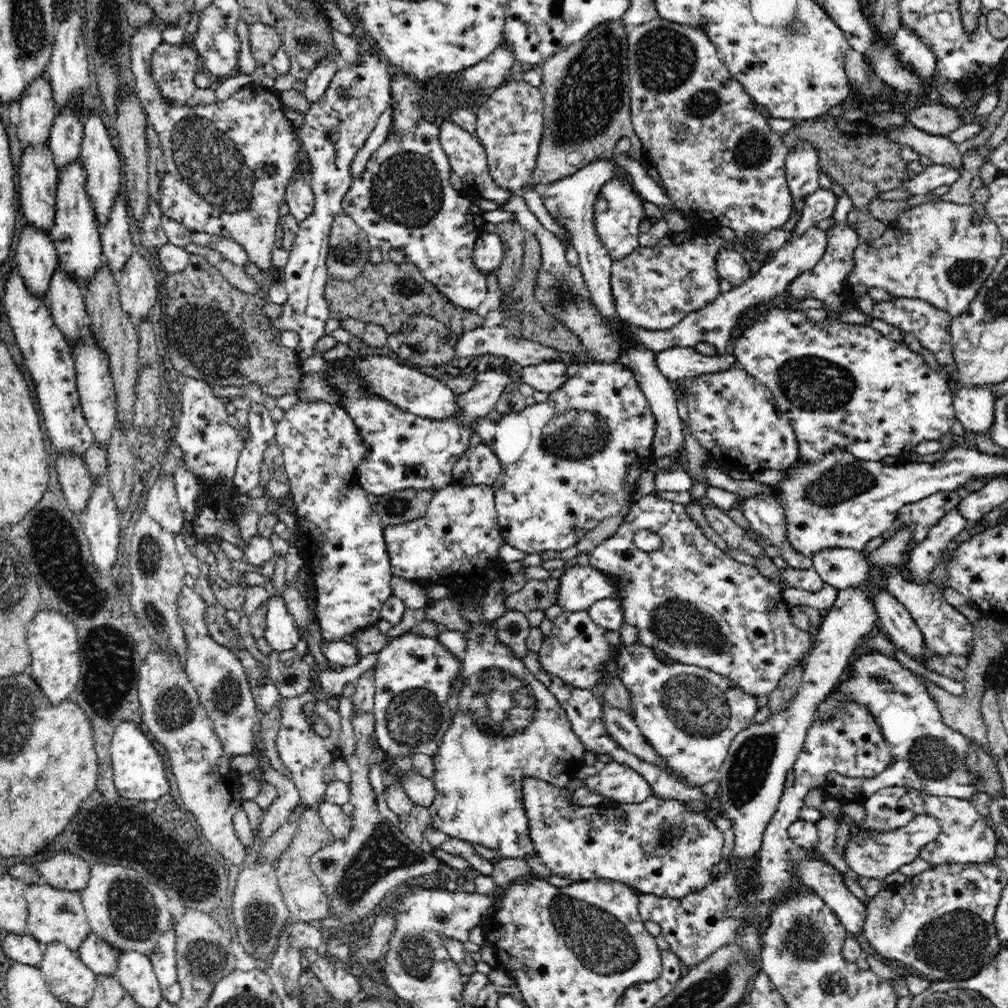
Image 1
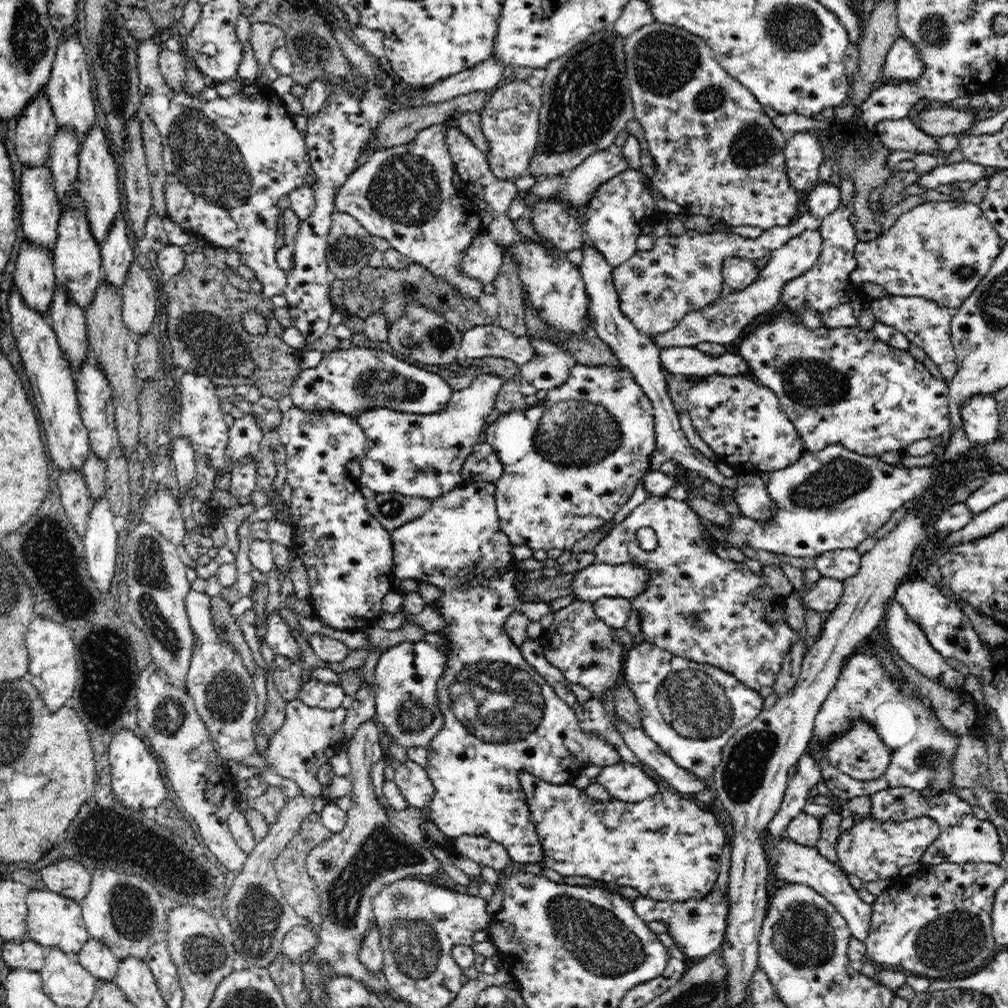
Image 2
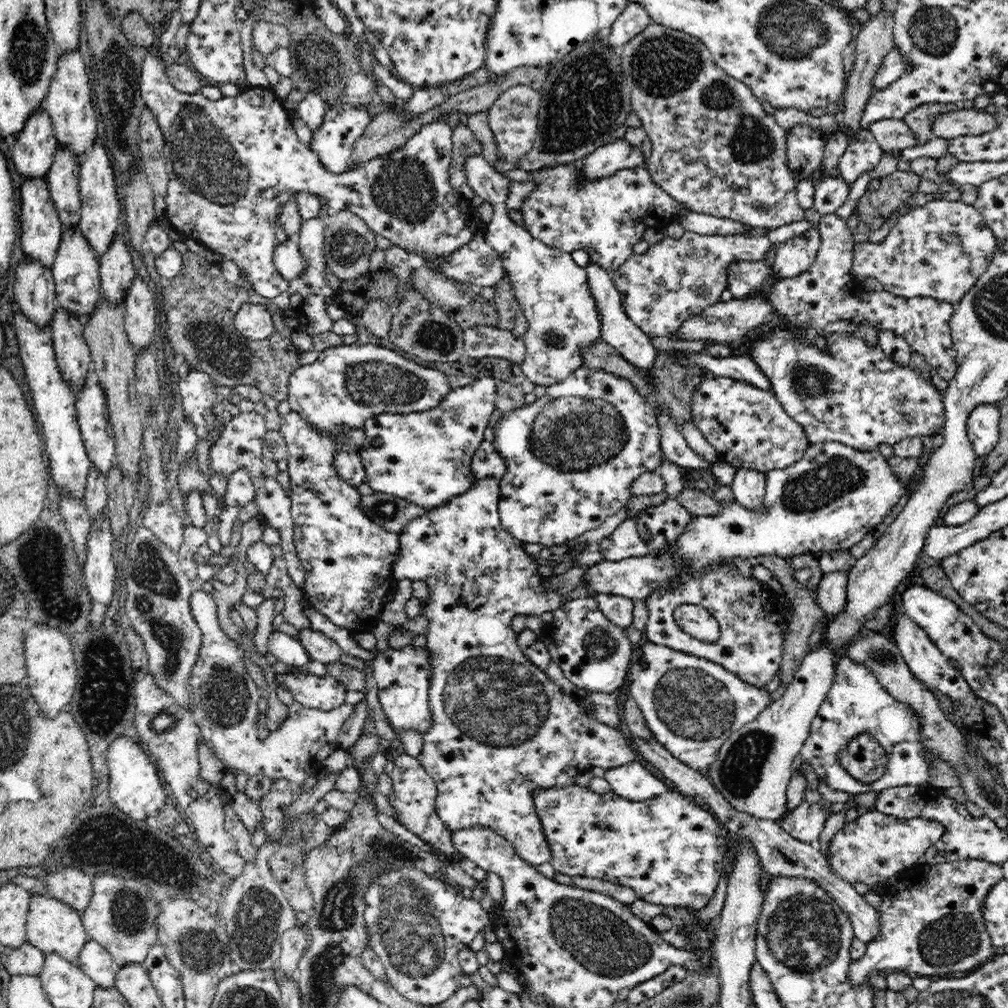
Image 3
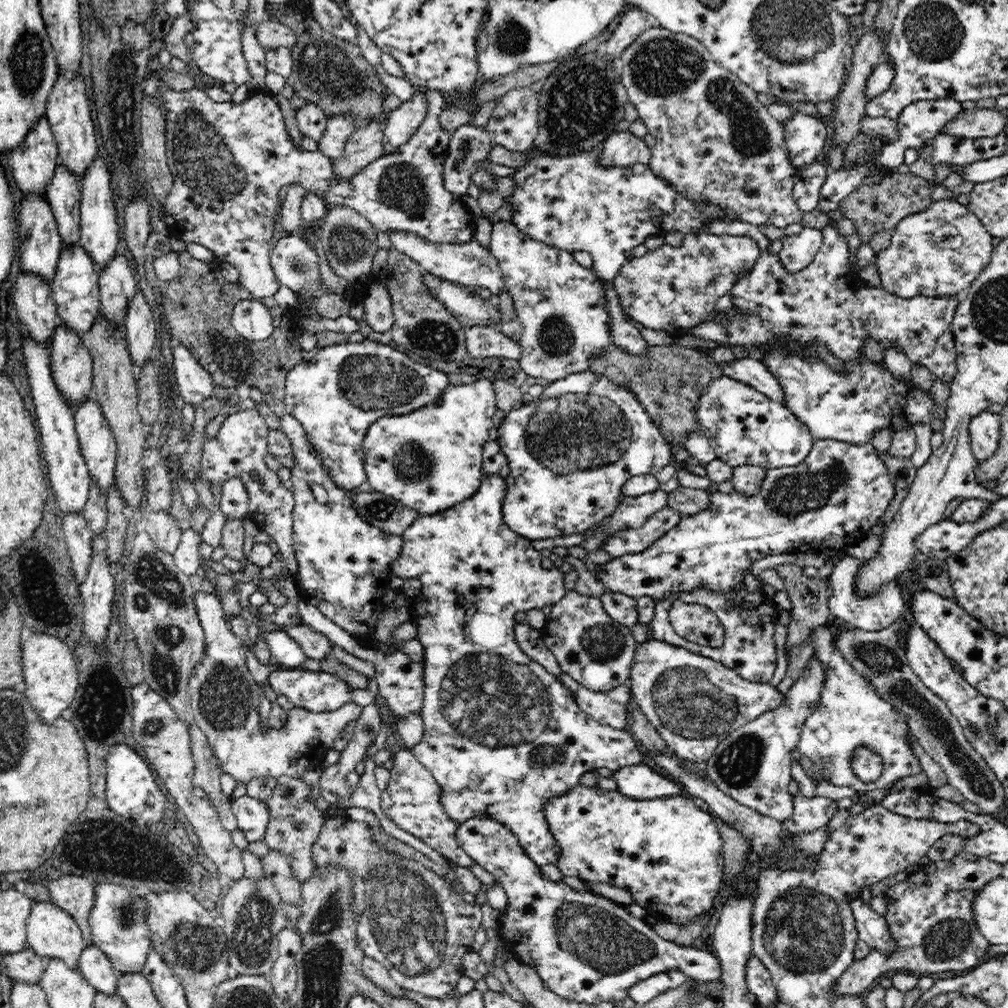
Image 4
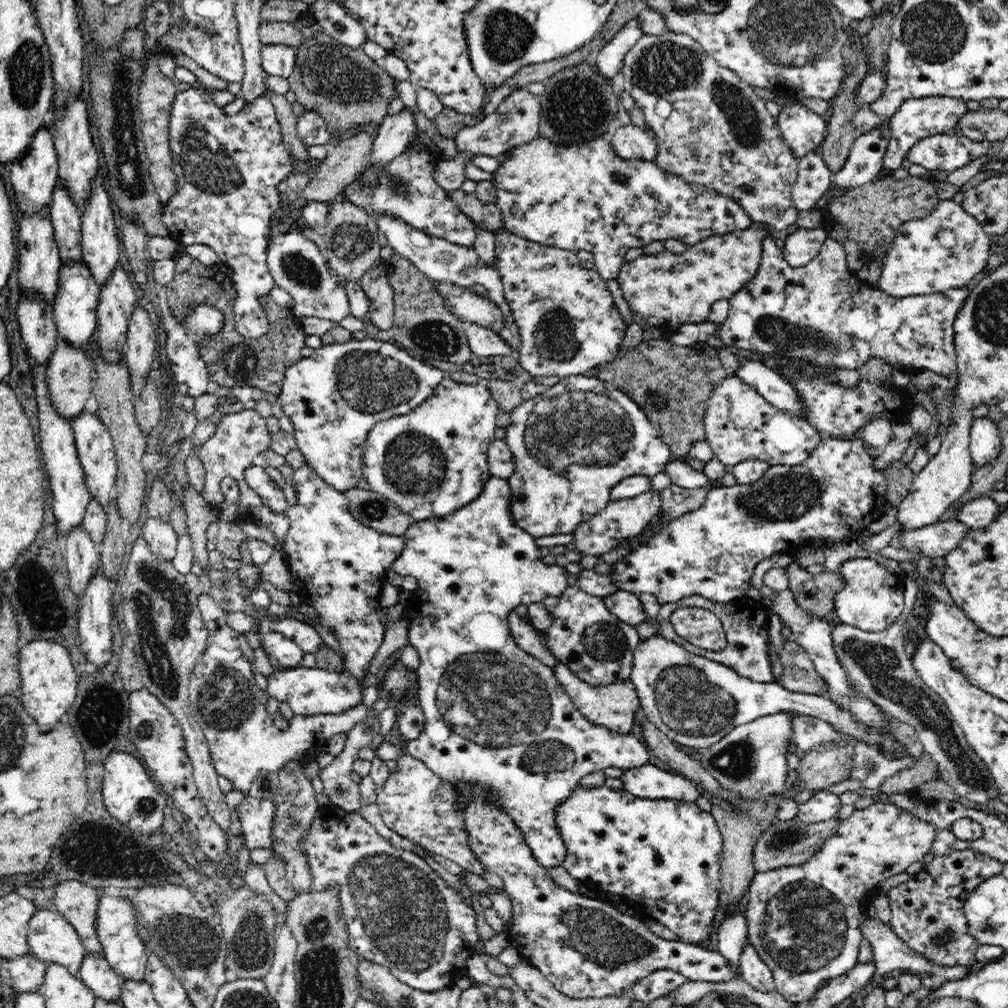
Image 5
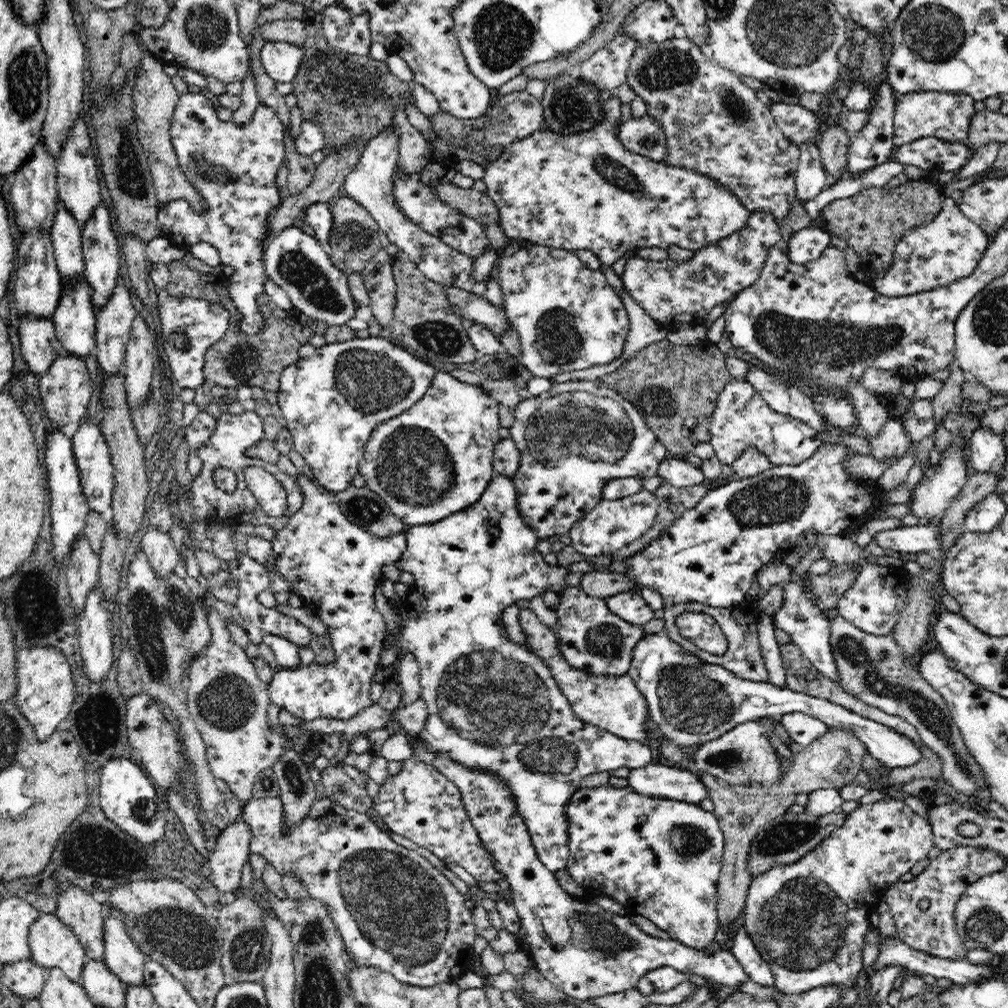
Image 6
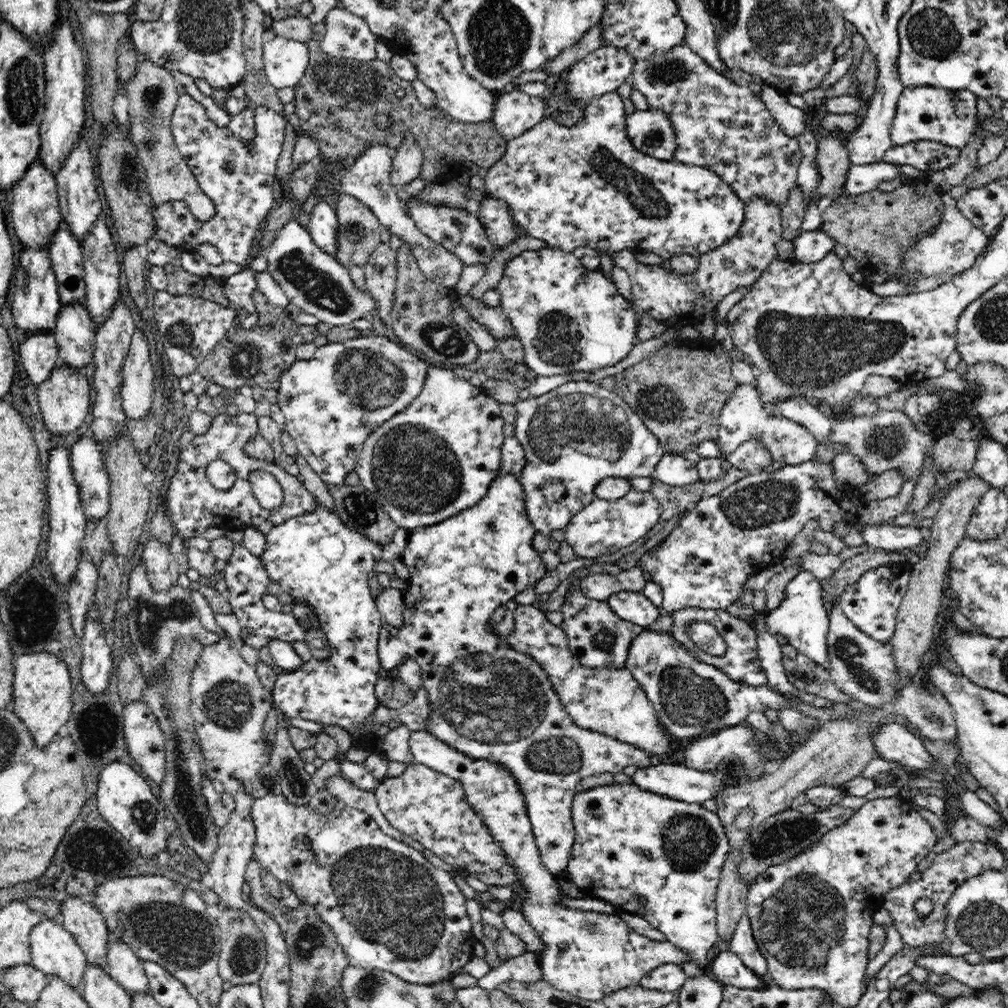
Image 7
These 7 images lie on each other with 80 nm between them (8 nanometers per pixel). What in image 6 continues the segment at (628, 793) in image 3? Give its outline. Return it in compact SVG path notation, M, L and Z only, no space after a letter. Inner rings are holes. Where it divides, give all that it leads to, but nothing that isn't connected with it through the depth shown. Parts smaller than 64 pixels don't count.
M650 764L644 768L632 769L627 780L632 790L652 798L694 804L708 798L707 787L700 781L700 776L678 767Z

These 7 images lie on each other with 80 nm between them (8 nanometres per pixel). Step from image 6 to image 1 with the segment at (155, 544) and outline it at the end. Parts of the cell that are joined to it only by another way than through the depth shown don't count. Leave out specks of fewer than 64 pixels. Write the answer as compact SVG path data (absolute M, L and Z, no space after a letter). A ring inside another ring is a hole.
M159 475L156 478L148 492L143 512L174 536L182 530L184 511L177 499L173 476Z

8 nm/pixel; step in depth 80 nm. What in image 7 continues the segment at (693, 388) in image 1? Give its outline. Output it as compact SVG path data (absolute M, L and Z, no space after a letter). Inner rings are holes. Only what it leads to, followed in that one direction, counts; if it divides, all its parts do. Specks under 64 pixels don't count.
M738 384L738 390L723 406L722 416L719 418L719 434L717 443L721 450L721 458L728 460L730 454L746 439L758 437L763 445L770 451L773 462L782 462L784 465L798 465L816 458L817 448L820 444L809 434L804 426L797 424L786 417L765 416L757 398L754 384Z

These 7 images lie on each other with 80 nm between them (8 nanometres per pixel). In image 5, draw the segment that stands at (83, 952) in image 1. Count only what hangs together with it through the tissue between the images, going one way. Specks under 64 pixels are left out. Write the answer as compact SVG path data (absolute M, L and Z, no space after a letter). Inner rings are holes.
M88 953L84 955L78 977L96 995L106 1001L117 1001L120 998L124 977L116 974L104 955Z

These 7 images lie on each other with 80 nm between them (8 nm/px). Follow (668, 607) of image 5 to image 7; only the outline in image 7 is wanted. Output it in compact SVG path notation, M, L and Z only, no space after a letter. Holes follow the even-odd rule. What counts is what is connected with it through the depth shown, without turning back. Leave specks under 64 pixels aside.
M688 607L687 609L675 610L671 615L672 630L668 632L680 645L684 646L694 657L697 657L701 662L714 666L716 669L724 673L726 677L736 681L736 684L752 685L758 687L767 684L767 677L759 662L757 650L757 631L752 622L746 619L738 618L726 611L726 609L701 609L700 607ZM695 620L704 620L712 624L727 645L726 653L723 656L712 657L706 652L700 651L700 648L694 645L694 642L688 637L688 626Z

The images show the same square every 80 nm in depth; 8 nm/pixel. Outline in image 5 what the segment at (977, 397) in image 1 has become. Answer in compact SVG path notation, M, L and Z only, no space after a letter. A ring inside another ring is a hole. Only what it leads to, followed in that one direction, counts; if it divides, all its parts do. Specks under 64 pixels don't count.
M990 417L975 418L969 434L969 451L978 466L993 463L1001 449L999 426Z

